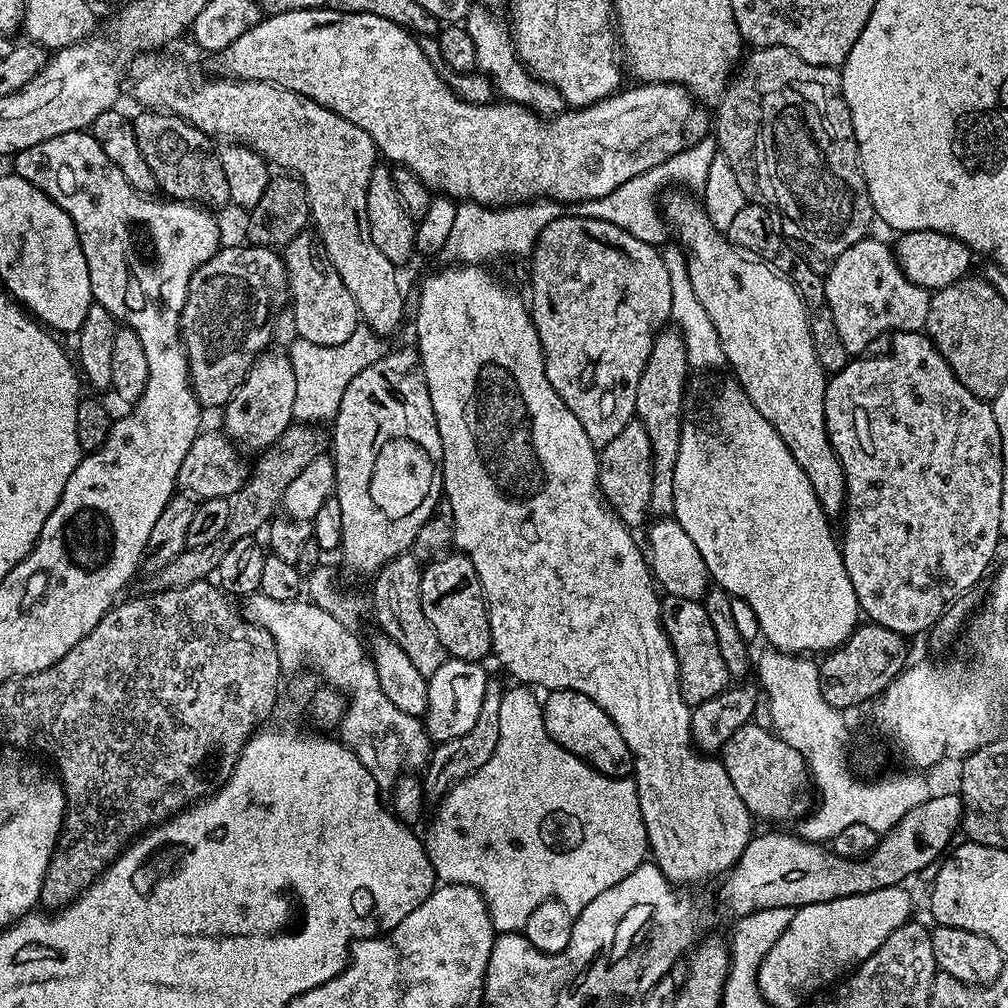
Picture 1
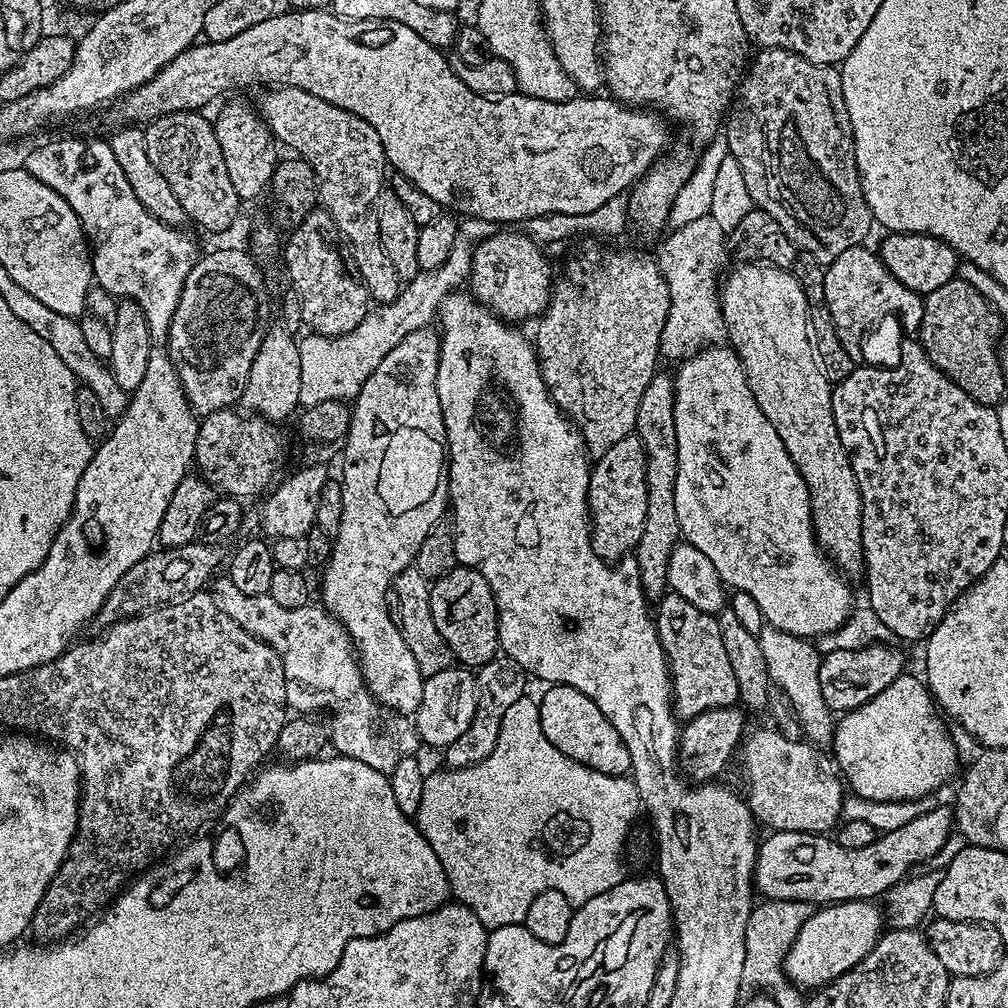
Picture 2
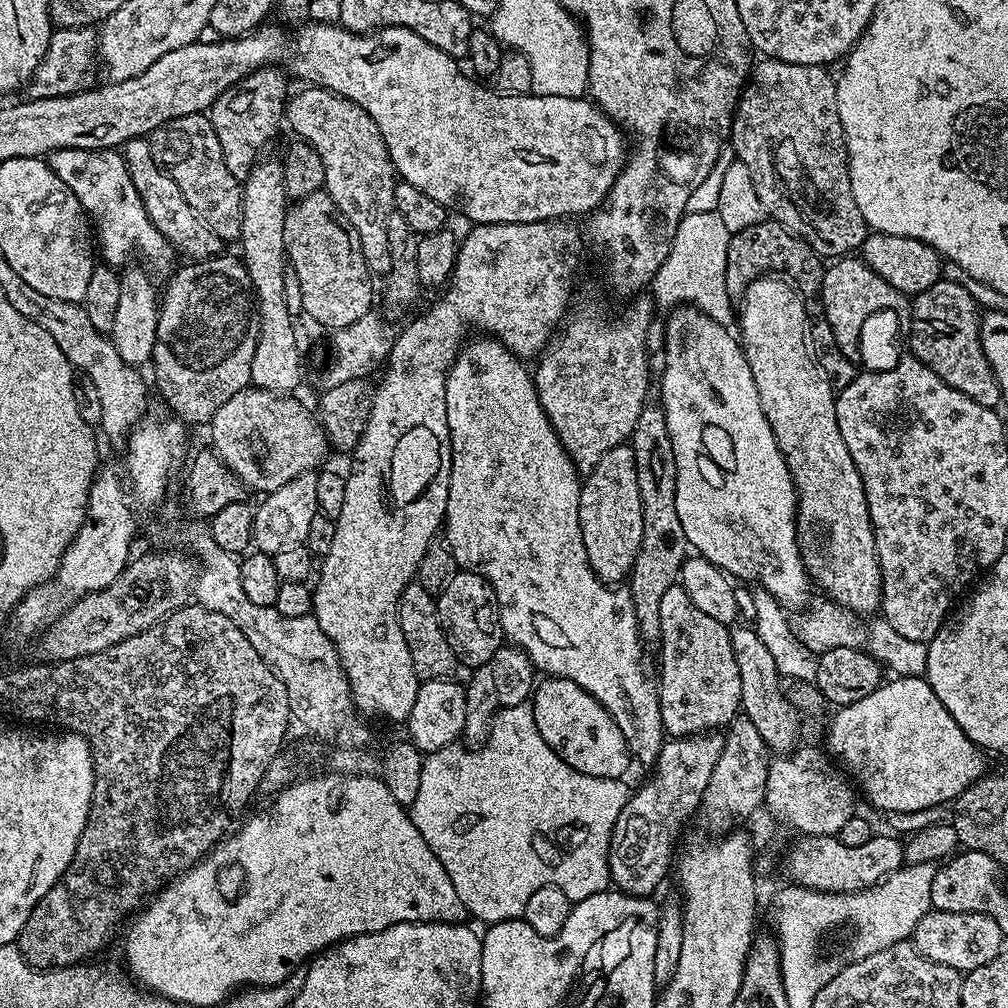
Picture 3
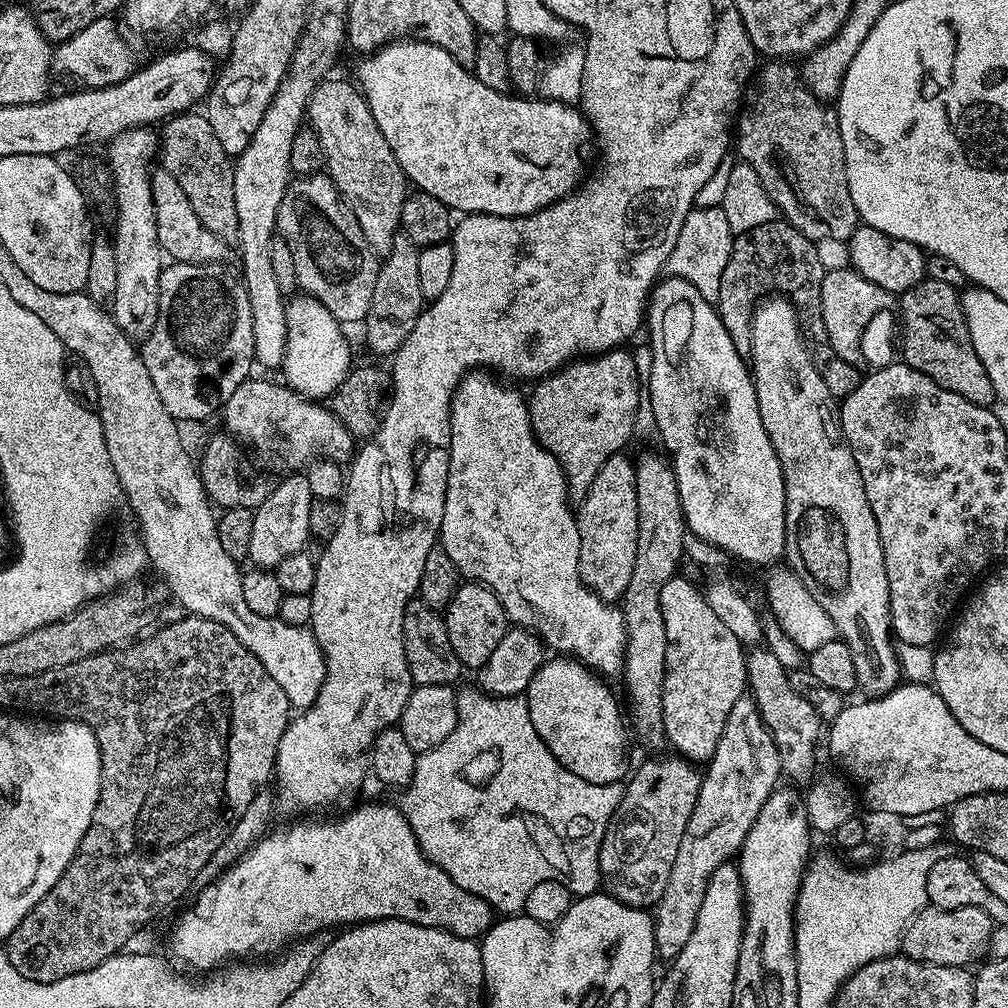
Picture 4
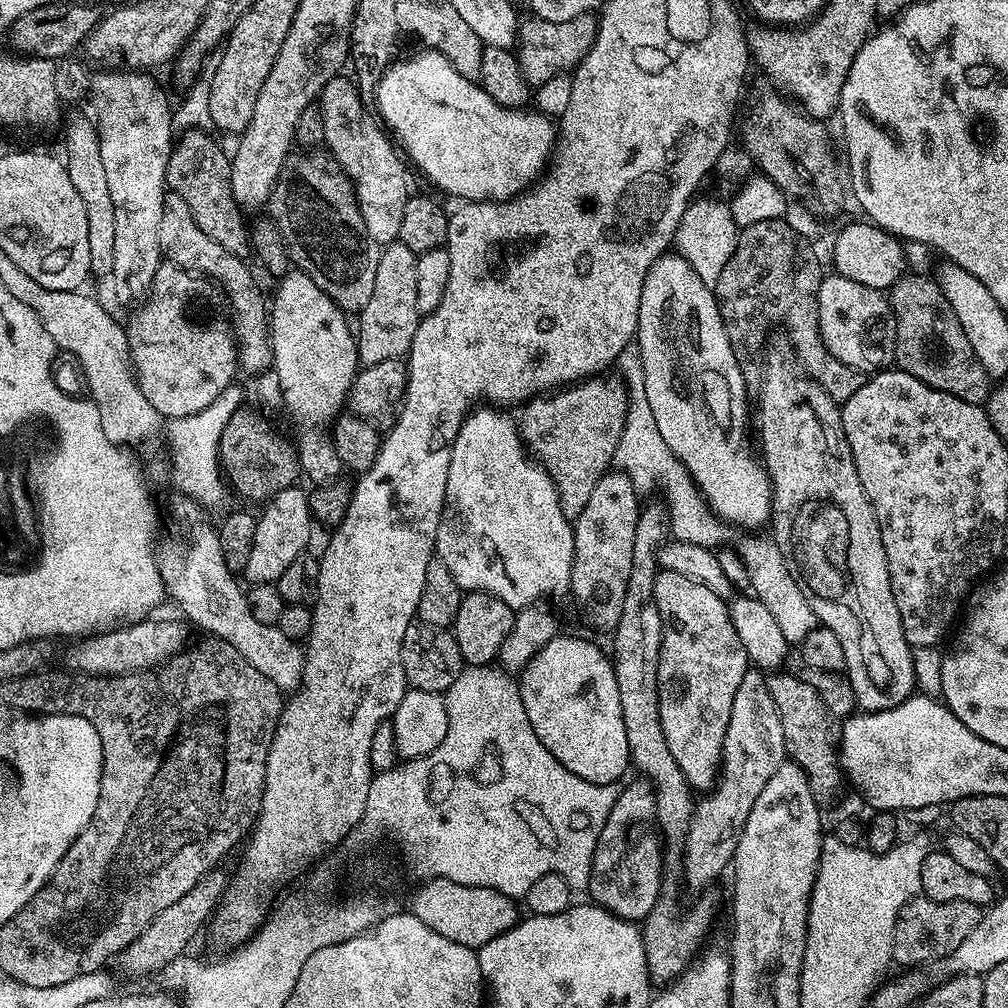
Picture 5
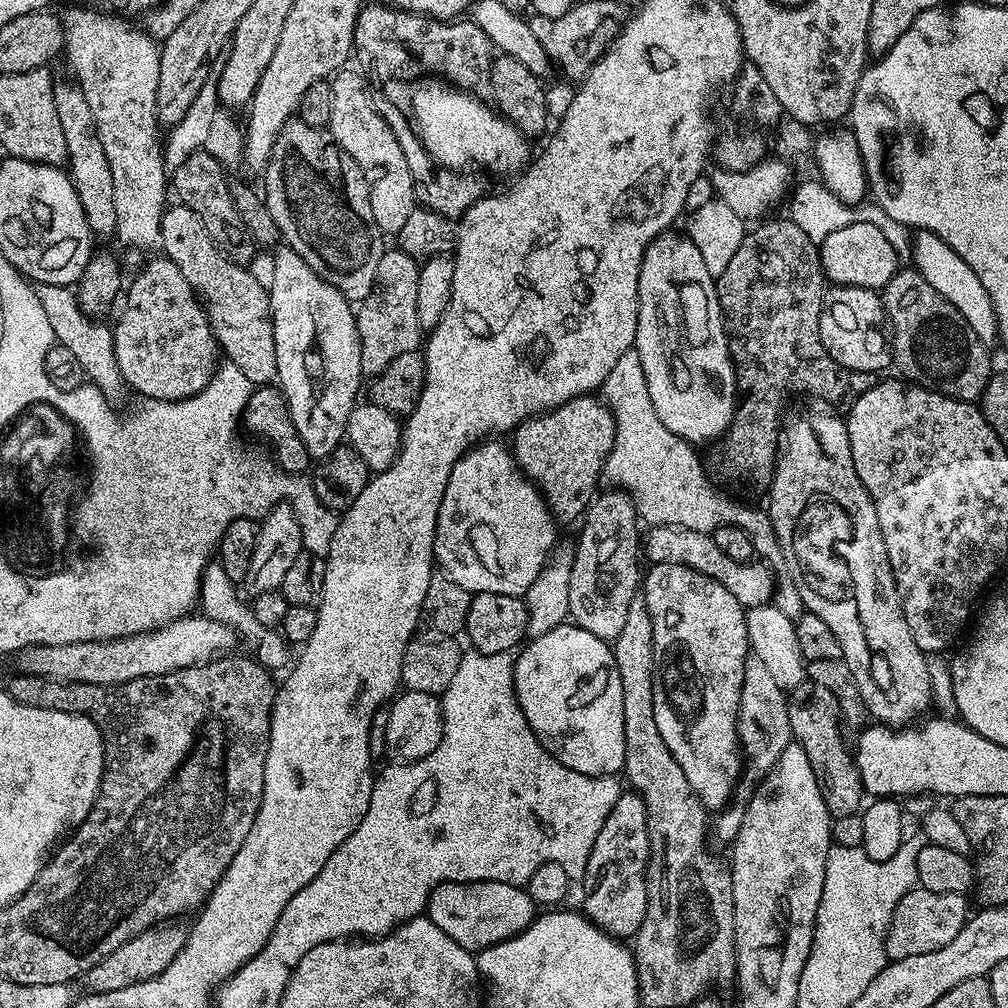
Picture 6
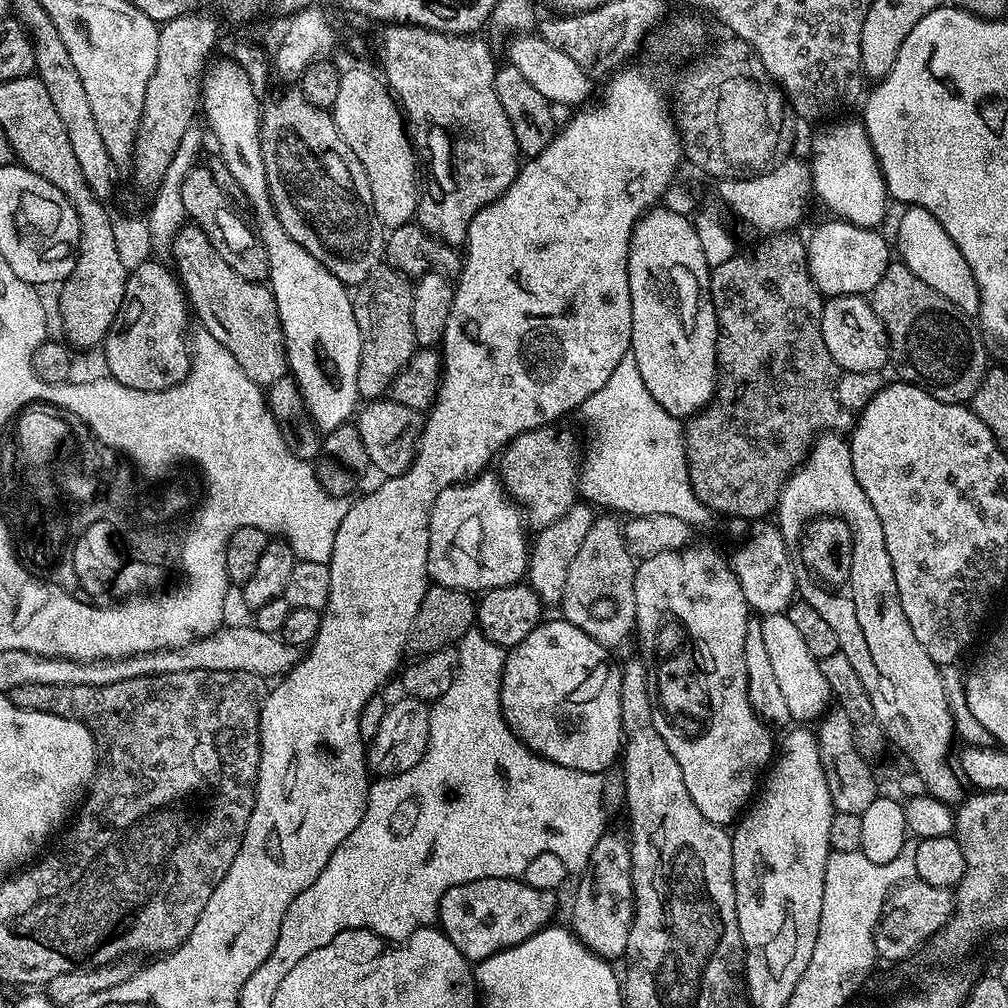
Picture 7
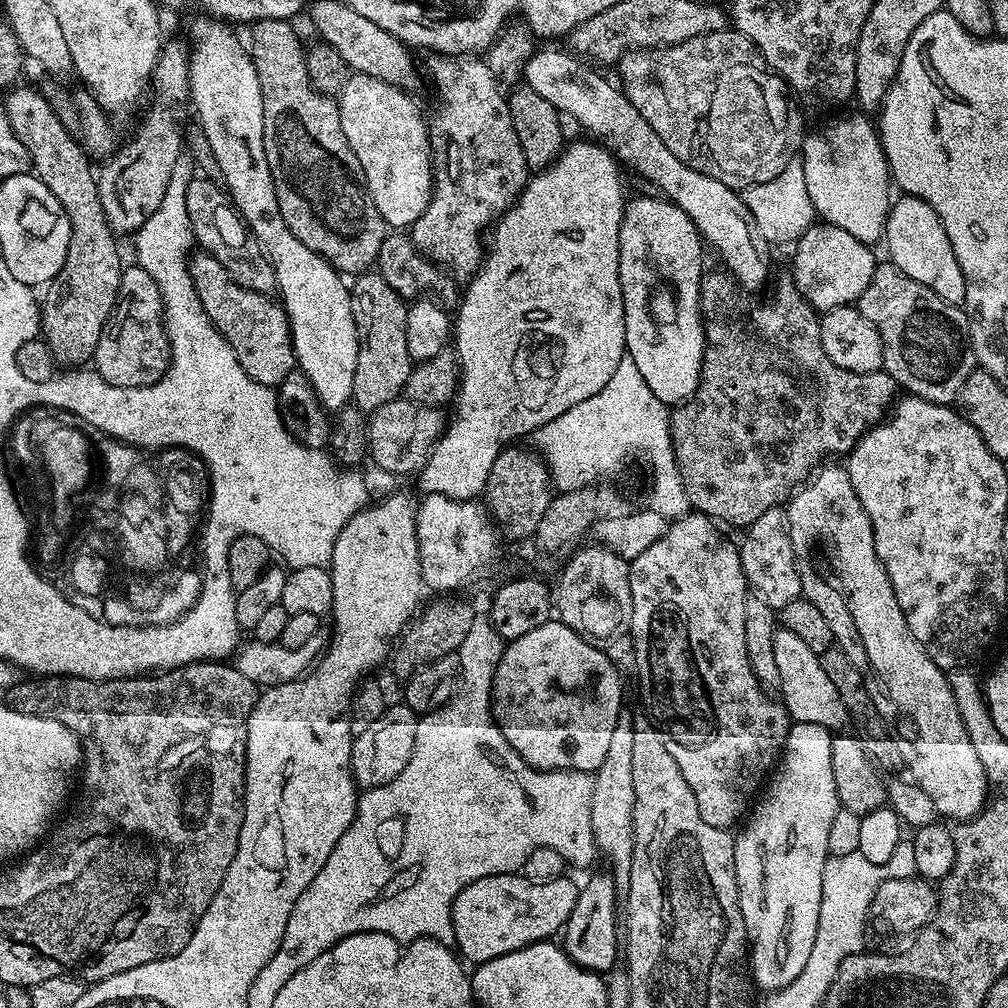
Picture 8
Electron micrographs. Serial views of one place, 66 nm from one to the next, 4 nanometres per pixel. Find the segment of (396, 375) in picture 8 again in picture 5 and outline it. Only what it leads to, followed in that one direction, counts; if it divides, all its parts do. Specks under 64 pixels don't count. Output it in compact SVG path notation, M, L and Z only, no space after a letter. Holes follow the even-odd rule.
M402 243L383 245L378 258L378 274L374 274L374 291L370 302L358 314L356 355L361 365L367 366L407 357L414 342L422 313L417 310L417 252Z

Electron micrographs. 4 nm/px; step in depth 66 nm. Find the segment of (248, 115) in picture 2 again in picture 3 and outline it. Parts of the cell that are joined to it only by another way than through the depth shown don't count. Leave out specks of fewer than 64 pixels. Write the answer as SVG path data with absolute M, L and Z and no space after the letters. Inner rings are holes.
M269 66L251 72L249 76L227 88L206 113L209 122L214 126L214 134L218 134L222 158L226 158L230 174L237 178L248 175L257 160L261 159L263 152L260 151L271 142L276 127L282 124L290 91L288 92L289 77L280 71L279 67Z

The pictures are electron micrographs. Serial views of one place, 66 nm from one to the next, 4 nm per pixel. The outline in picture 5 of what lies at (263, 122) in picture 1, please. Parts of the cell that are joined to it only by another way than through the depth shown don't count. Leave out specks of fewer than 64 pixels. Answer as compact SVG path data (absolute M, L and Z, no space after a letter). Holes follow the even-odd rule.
M344 74L336 75L324 87L318 97L322 122L326 126L324 144L331 159L339 165L344 175L352 179L352 188L356 191L356 201L360 203L362 218L366 222L370 238L381 246L395 244L400 239L402 210L410 195L409 169L389 133L377 123L371 111L368 113L364 109L360 99L362 93L359 87L353 81L351 84Z

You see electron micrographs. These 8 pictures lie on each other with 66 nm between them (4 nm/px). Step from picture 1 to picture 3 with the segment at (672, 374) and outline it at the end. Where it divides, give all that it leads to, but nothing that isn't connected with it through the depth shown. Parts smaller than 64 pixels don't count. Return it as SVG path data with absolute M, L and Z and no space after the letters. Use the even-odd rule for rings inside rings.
M659 403L644 405L642 414L638 414L638 422L634 422L630 443L634 450L634 466L638 466L638 494L642 494L642 546L638 546L638 558L634 558L626 587L634 602L640 639L645 645L652 646L660 638L662 597L666 590L677 587L680 567L690 552L682 521L678 519L678 466L674 462L674 442L670 442L666 414Z

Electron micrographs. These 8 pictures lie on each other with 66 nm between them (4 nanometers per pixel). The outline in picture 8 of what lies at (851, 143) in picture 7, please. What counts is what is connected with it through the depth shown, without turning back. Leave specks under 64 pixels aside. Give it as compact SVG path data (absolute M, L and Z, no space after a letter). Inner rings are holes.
M857 113L842 116L805 137L800 172L817 215L870 246L883 237L891 208L892 179L873 121L871 124L865 113Z

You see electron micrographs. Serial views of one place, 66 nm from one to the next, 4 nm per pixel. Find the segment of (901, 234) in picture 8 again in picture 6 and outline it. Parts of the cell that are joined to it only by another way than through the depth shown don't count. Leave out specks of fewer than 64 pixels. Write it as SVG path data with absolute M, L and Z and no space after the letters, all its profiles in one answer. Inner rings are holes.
M920 230L913 235L912 242L912 264L916 271L922 274L922 278L926 278L926 282L930 282L930 286L934 286L934 290L938 290L938 294L942 294L942 298L946 298L946 302L958 310L958 314L962 314L962 318L966 318L970 330L978 334L985 346L992 346L992 343L995 345L1000 327L994 314L994 304L990 302L990 294L986 294L986 286L982 286L978 274L974 274L974 270L962 262L960 255L949 244L942 242L942 238L938 238L938 234Z

